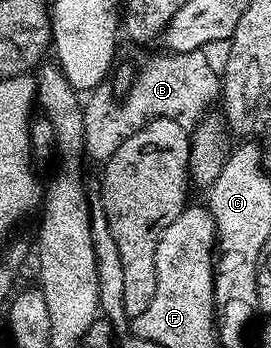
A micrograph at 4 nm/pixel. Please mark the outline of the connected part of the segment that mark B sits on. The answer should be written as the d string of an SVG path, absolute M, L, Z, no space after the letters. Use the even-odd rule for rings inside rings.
M206 50L162 54L137 71L123 99L118 99L114 89L108 85L100 85L86 96L83 103L85 145L88 158L96 159L96 164L107 163L109 157L117 153L121 141L133 137L133 133L149 121L169 117L178 119L184 125L194 124L210 108L207 106L211 103L211 95L220 94L221 75L210 67Z

